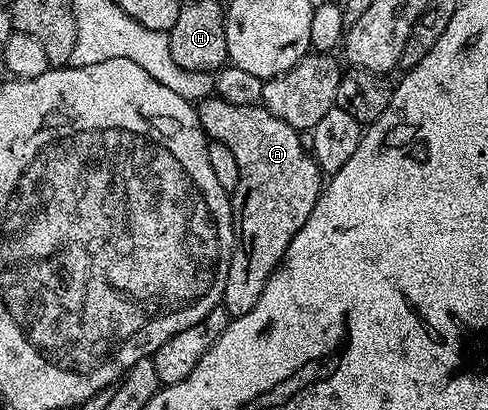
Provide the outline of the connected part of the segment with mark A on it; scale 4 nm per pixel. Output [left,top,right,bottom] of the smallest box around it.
[198,98,322,317]

